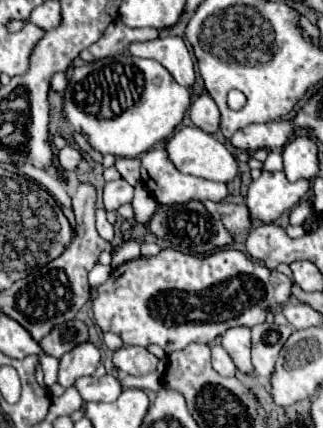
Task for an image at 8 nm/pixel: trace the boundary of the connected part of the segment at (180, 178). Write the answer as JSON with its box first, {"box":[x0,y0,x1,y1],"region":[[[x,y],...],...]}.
{"box":[141,148,227,206],"region":[[[151,148],[141,156],[141,182],[143,186],[157,198],[161,206],[171,206],[171,204],[181,204],[189,200],[213,200],[213,202],[223,202],[227,198],[227,184],[223,182],[213,182],[197,176],[187,176],[175,170],[171,162],[167,162],[167,152],[165,148]]]}

